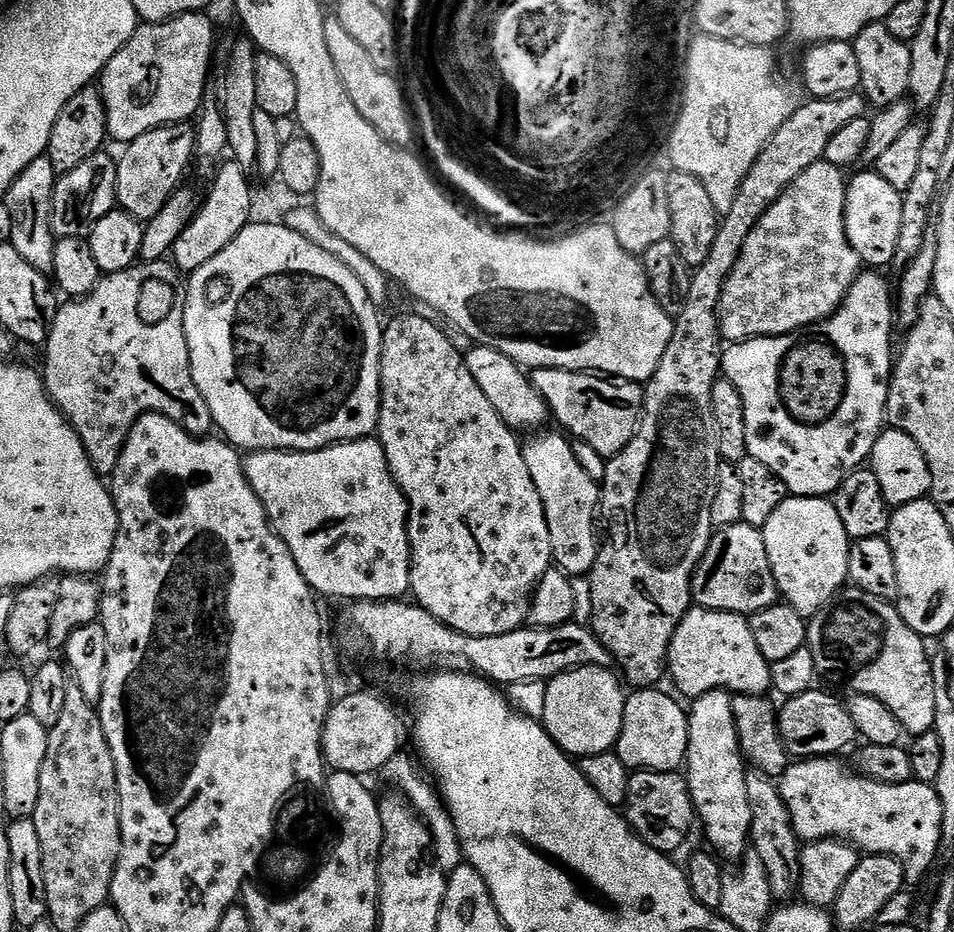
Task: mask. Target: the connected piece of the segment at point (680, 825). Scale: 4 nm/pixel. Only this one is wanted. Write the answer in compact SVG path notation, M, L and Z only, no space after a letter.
M636 770L628 777L628 799L626 819L633 832L645 840L650 847L665 854L675 853L675 848L684 844L692 820L697 819L696 809L692 807L692 795L687 779L679 771L645 772Z

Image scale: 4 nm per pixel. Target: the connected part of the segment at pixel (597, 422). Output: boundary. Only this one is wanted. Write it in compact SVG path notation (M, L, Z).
M537 368L535 371L531 373L532 384L536 387L536 392L548 403L548 410L553 421L557 420L558 423L561 424L559 427L563 429L565 433L573 441L581 440L582 443L585 444L588 448L593 448L594 451L597 452L598 455L604 456L603 458L611 458L616 456L626 447L626 445L630 442L630 438L634 438L634 434L636 433L637 426L640 425L640 412L644 409L644 390L643 387L639 383L636 382L617 382L612 378L605 378L600 374L589 374L586 372L571 372L570 370L566 370L565 368Z

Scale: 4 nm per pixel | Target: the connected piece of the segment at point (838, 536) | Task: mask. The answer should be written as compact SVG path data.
M794 496L770 514L770 522L763 528L766 558L774 570L774 582L781 597L805 618L817 616L849 583L848 563L852 544L838 518L838 510L831 499L822 496Z

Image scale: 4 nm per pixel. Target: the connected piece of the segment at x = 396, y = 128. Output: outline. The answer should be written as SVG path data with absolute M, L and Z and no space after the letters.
M334 14L325 15L324 29L326 30L326 50L330 50L330 58L334 58L334 66L338 66L338 74L343 78L346 90L350 94L350 102L354 102L354 106L358 106L358 114L362 114L362 118L366 118L366 122L370 122L370 126L374 126L374 130L378 130L378 134L383 140L397 146L408 146L412 140L414 120L413 117L412 120L408 117L408 108L404 105L404 100L406 102L405 89L400 89L400 84L395 80L391 71L383 72L374 66L370 60L370 54L366 54L362 42L350 38L350 33L342 27L342 22L338 22L338 18Z

